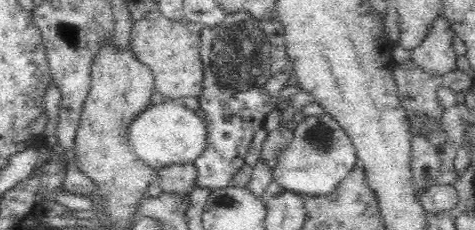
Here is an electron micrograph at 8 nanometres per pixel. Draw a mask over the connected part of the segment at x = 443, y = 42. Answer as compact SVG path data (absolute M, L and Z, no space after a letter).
M437 16L429 28L425 41L411 52L415 65L431 79L435 79L458 70L458 56L452 46L457 35L452 30L451 23L442 16Z

